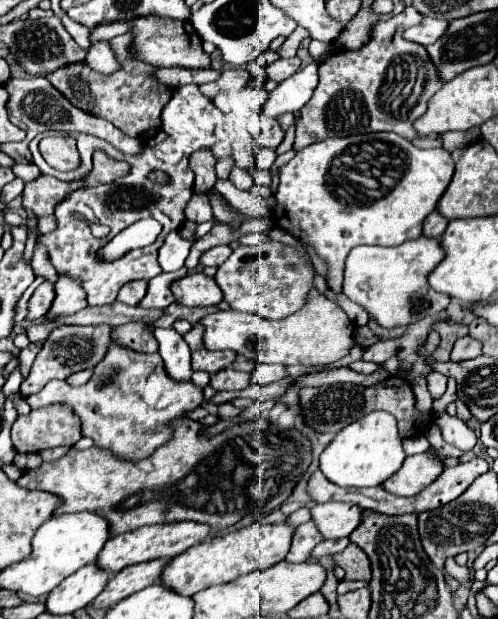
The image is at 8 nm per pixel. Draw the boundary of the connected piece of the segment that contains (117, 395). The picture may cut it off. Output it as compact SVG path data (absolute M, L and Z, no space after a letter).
M111 341L107 355L93 367L93 375L85 385L73 387L65 380L53 379L39 393L29 395L27 403L31 409L67 403L79 415L83 435L91 437L97 447L105 447L121 459L143 459L169 441L171 429L167 423L171 419L183 417L185 411L203 403L203 389L191 381L173 381L161 357L137 353Z

